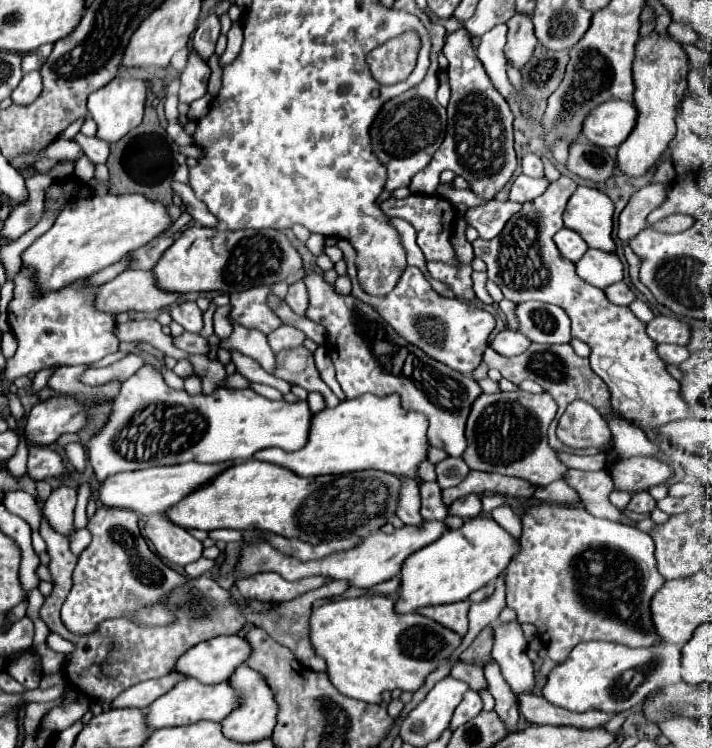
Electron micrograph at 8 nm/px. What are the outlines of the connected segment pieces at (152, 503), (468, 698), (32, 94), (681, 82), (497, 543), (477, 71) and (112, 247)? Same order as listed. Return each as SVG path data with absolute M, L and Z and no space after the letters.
M198 461L180 463L180 465L168 465L168 467L150 467L142 471L130 471L130 473L118 473L114 477L108 477L98 497L106 507L118 507L118 509L130 509L140 515L154 515L154 513L166 513L170 507L174 507L178 501L182 501L188 493L194 493L202 485L208 485L218 473L232 467L234 461L206 465Z
M466 691L462 703L456 707L456 711L454 711L454 715L452 715L450 729L452 729L452 731L458 729L460 725L464 725L464 723L468 723L472 717L476 717L480 711L482 711L482 699L480 699L480 695L474 693L474 691Z
M30 71L22 77L20 85L14 89L12 93L12 101L18 105L30 105L32 101L36 101L42 93L42 77L40 71Z
M650 33L646 39L640 39L636 45L634 57L634 105L638 111L638 119L628 139L618 147L616 167L628 177L642 177L646 171L662 157L674 139L676 125L674 117L678 113L678 101L682 101L682 93L688 89L688 57L682 53L682 45L672 37L660 37Z
M474 517L466 519L460 529L446 531L438 541L422 547L414 555L406 559L406 565L402 567L400 573L400 599L396 603L398 613L412 613L420 607L426 605L444 605L444 603L454 603L454 601L464 601L468 599L470 593L478 591L486 583L494 581L508 565L510 561L520 553L520 541L514 539L504 527L500 527L492 517Z
M466 29L450 33L446 37L442 53L450 63L448 77L452 99L448 105L448 129L432 161L426 165L426 169L412 177L410 191L432 195L440 183L440 173L444 169L450 169L456 175L464 177L470 183L470 189L476 189L476 195L480 199L490 201L510 181L518 165L512 137L512 111L508 103L502 101L502 95L496 89L492 89L484 65L476 57L472 35Z
M102 195L66 203L52 229L38 237L22 255L26 267L36 269L38 287L62 289L76 279L86 279L104 267L120 261L128 251L140 249L170 227L166 207L142 195Z

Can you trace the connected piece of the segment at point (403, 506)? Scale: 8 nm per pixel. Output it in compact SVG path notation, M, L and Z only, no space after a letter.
M402 477L402 497L400 497L400 507L398 507L398 517L406 525L420 527L422 525L422 515L420 515L420 493L418 485L414 481L406 481Z

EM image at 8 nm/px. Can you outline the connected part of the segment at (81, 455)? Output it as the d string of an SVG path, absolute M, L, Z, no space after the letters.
M68 445L68 447L66 447L66 453L68 453L68 461L70 461L70 465L72 465L78 473L84 473L86 463L88 463L84 447L82 447L82 445Z

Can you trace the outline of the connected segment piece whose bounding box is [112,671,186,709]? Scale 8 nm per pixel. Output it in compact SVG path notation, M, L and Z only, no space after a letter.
M168 673L160 679L150 679L146 683L138 683L130 689L126 689L118 699L114 699L112 707L140 707L140 709L148 709L148 705L152 705L156 701L156 697L162 697L164 693L168 693L178 681L186 679L182 673Z

